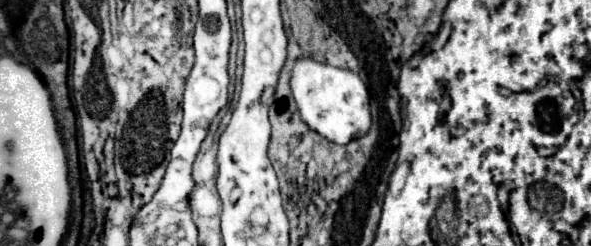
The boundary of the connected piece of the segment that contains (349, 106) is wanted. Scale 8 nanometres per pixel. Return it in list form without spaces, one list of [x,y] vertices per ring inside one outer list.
[[[301,57],[297,65],[293,65],[293,97],[301,119],[309,125],[309,129],[317,131],[331,143],[345,145],[370,129],[369,91],[363,81],[347,69],[319,63],[311,57]]]

